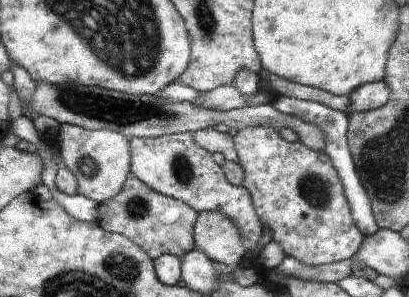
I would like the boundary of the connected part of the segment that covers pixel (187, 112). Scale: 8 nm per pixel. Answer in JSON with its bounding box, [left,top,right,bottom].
[22,81,326,150]

